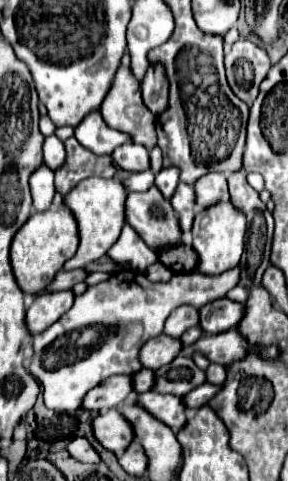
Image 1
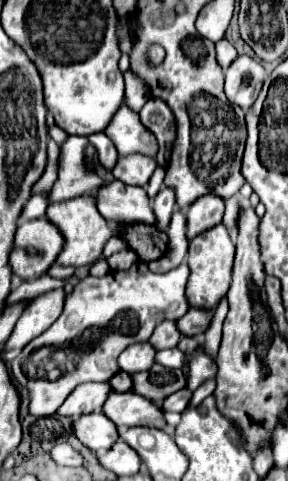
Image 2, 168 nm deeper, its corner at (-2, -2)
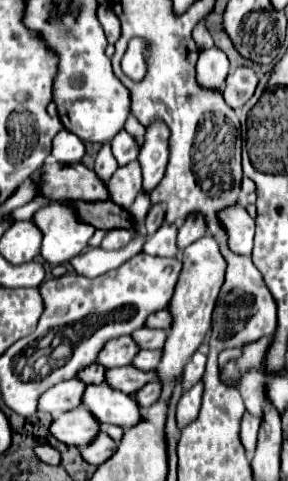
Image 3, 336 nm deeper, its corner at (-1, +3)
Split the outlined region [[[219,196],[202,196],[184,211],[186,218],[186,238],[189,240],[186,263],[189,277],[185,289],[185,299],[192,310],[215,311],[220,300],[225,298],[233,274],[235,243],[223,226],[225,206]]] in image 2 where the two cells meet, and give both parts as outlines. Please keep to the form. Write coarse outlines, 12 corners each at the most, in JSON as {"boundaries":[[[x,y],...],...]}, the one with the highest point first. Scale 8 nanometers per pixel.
{"boundaries":[[[202,196],[184,211],[186,238],[221,224],[224,201]],[[223,224],[189,241],[185,299],[215,311],[233,274]]]}

